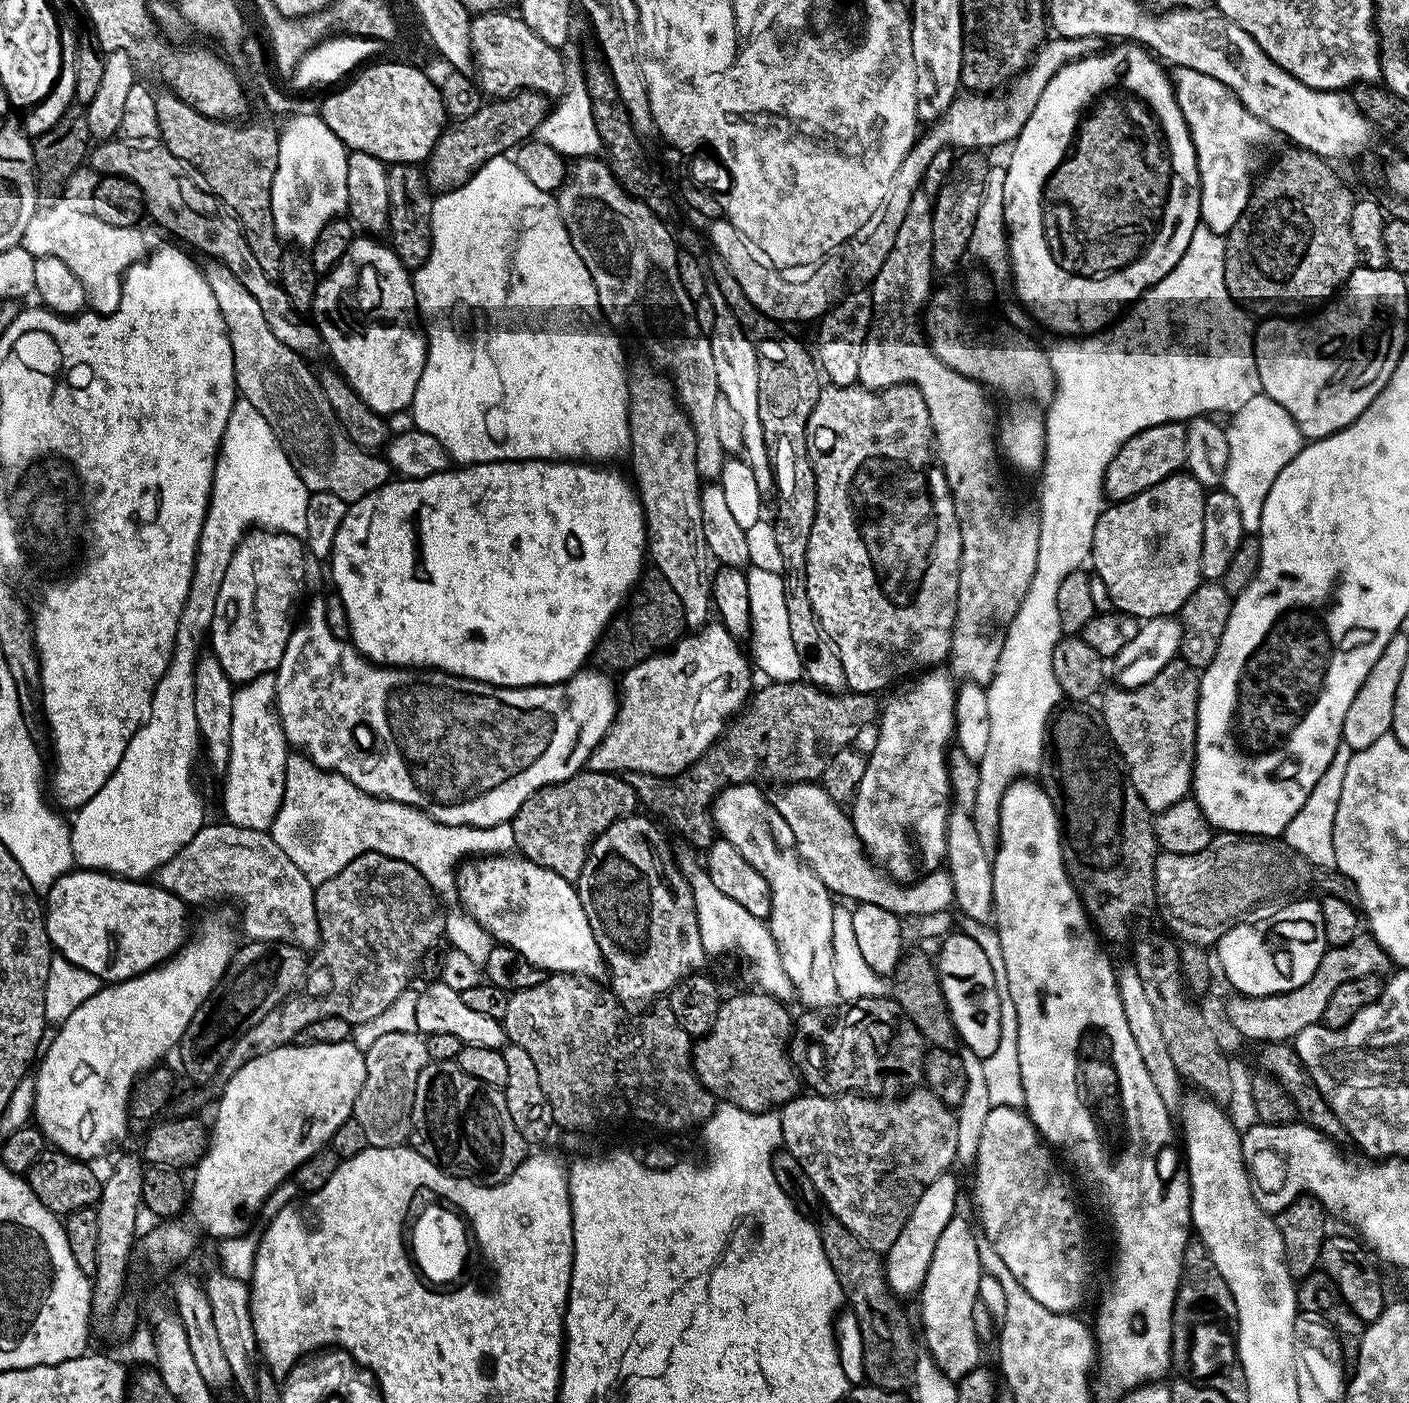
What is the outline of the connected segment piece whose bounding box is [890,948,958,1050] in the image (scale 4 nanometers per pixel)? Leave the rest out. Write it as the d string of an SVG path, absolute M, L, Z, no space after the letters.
M920 948L913 952L905 951L890 975L890 996L898 1002L898 1006L902 1006L906 1018L914 1022L914 1026L931 1047L949 1050L957 1047L956 1027L944 1001L940 975L936 973L936 961L931 955L928 957Z

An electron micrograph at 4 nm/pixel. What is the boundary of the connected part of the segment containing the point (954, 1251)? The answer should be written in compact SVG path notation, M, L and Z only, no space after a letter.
M957 1214L946 1222L938 1243L934 1246L934 1258L930 1262L930 1270L926 1274L924 1284L920 1287L918 1301L920 1300L920 1324L924 1327L922 1344L926 1351L934 1358L934 1362L952 1380L960 1380L970 1370L974 1370L981 1363L980 1348L982 1342L974 1330L974 1306L980 1294L980 1255L978 1254L978 1232L963 1214Z

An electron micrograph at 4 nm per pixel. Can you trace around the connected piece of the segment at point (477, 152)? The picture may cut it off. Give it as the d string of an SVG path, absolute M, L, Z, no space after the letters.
M521 90L481 103L478 114L470 114L470 118L452 120L438 138L426 161L429 189L436 194L454 190L470 182L473 174L486 166L490 158L511 153L525 140L533 139L539 133L536 131L539 130L540 123L548 116L548 104L549 97L541 92Z

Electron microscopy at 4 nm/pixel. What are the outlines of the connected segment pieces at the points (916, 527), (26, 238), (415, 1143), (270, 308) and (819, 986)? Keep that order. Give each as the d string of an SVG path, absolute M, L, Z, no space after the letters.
M825 383L818 394L818 402L814 402L814 410L810 410L806 426L806 446L816 479L816 513L814 526L810 530L810 542L806 546L804 567L806 591L823 639L841 660L847 687L854 692L876 694L879 693L879 688L884 688L903 676L911 677L943 665L940 663L943 660L945 663L952 651L952 631L956 628L962 534L944 469L934 455L930 410L926 410L926 398L922 398L922 390L918 390L913 384L895 384L889 388L874 389L861 388L859 383L846 386Z
M62 198L53 200L56 201L46 205L45 208L44 205L37 207L34 218L30 218L30 222L26 226L26 234L22 234L19 247L25 248L34 257L62 258L62 262L66 262L66 266L70 266L70 270L74 270L74 274L78 274L78 282L82 282L84 287L87 307L93 312L99 312L102 316L109 316L120 304L122 280L128 267L143 260L146 255L141 229L139 227L110 226L106 222L102 222L102 218L98 218L93 212L77 210L75 206L70 206L70 202L66 202Z
M433 1060L424 1067L422 1074L418 1074L418 1090L414 1090L410 1147L418 1154L422 1154L422 1158L437 1164L448 1175L463 1176L465 1180L474 1180L481 1184L500 1184L506 1178L510 1178L510 1174L514 1174L514 1170L518 1170L518 1166L530 1152L528 1141L522 1138L522 1134L518 1134L518 1126L514 1126L514 1118L510 1118L510 1109L506 1107L503 1091L486 1082L478 1082L478 1078L470 1078L470 1074L466 1074L466 1070L459 1068L455 1060Z
M113 138L101 140L91 149L90 167L101 176L125 176L127 180L133 180L142 190L149 217L153 216L166 231L173 232L177 241L185 240L180 242L193 244L198 251L205 252L205 257L225 264L230 274L234 274L234 278L238 278L258 301L266 326L270 326L274 338L278 338L282 346L290 346L290 350L305 358L312 358L316 351L321 351L322 341L315 323L292 309L290 298L286 298L279 283L258 266L258 258L254 258L250 246L246 246L239 222L211 192L193 179L183 160L174 158L174 154L162 146L132 144L129 140Z
M752 782L723 788L712 802L712 822L715 831L723 839L729 840L738 854L742 854L742 858L746 858L746 862L750 862L750 866L754 866L754 870L766 878L774 901L766 923L777 943L782 969L790 978L798 1000L808 1010L828 1008L838 1000L832 954L834 897L827 888L816 885L816 875L796 852L790 826L782 822L771 799L756 788L759 787Z

